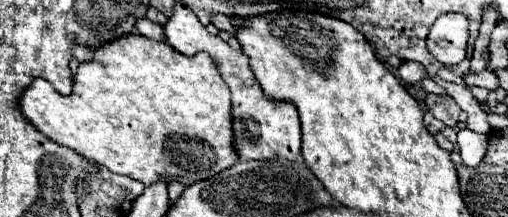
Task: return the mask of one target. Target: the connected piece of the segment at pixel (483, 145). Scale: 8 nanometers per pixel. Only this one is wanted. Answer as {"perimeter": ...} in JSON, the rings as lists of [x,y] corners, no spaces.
{"perimeter":[[[463,128],[457,132],[457,146],[459,146],[461,158],[471,168],[483,160],[485,152],[487,152],[487,142],[489,142],[487,134],[479,134],[469,128]]]}

